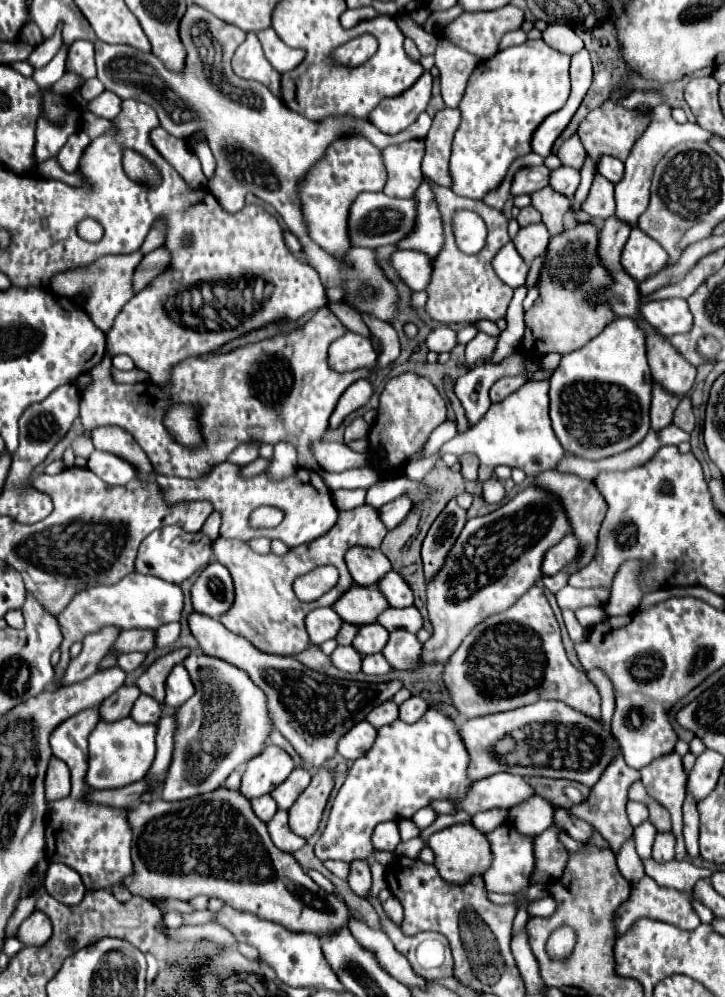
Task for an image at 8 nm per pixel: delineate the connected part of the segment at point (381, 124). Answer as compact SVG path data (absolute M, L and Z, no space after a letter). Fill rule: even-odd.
M426 71L408 91L396 99L384 99L372 113L370 121L384 133L394 135L412 125L426 109L432 93L432 75Z

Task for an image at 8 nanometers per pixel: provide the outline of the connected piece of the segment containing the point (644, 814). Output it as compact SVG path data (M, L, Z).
M628 801L626 812L632 827L640 825L642 822L648 820L649 817L649 811L646 805L636 801Z

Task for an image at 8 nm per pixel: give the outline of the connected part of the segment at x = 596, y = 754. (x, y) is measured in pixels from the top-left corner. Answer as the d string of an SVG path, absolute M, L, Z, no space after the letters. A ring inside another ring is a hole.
M544 699L504 715L468 719L458 731L470 757L468 779L474 781L506 771L522 777L570 779L592 787L618 753L616 741L602 723L580 715L564 703Z

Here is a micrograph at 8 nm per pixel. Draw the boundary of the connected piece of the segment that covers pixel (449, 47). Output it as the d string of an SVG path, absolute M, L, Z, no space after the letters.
M438 35L436 67L440 69L440 91L448 107L458 107L466 81L472 69L478 65L478 57L452 43L446 35Z

